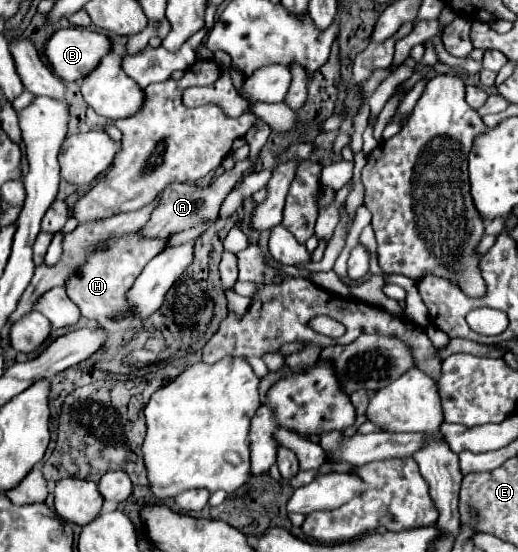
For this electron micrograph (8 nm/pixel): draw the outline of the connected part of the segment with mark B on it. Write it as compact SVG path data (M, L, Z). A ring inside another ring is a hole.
M64 28L52 34L46 44L46 58L64 82L74 82L86 78L110 50L112 40L106 34L84 28Z

